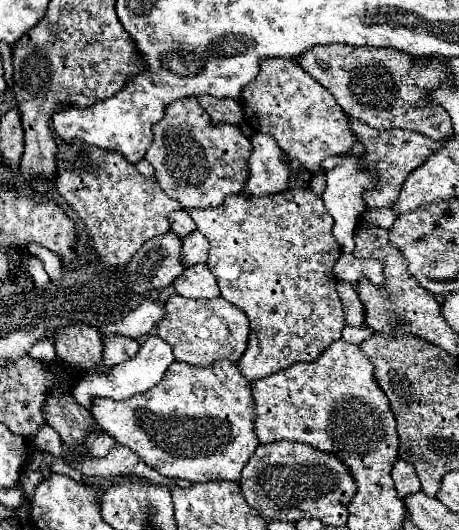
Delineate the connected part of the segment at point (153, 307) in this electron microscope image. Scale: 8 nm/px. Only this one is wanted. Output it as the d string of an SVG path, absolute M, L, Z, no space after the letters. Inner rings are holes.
M144 302L142 306L132 310L126 318L122 318L118 322L100 324L96 328L104 336L120 334L120 336L128 336L128 338L138 340L138 338L150 334L150 330L160 322L162 316L164 316L164 308L158 302Z

